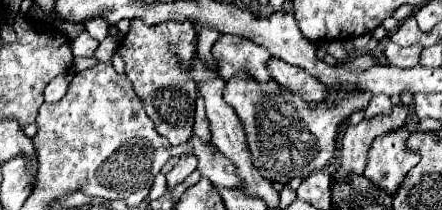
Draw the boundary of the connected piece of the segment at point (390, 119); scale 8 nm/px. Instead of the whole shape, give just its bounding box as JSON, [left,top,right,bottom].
[333,106,409,182]

